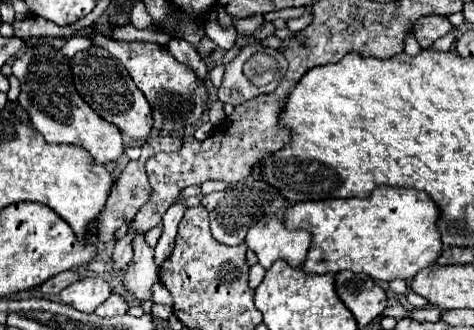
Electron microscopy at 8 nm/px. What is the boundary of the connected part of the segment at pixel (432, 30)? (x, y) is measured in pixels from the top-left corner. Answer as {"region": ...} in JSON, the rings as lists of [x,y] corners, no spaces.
{"region":[[[424,16],[424,18],[418,18],[412,32],[414,32],[420,48],[430,48],[434,40],[446,36],[452,28],[454,26],[444,16]]]}

